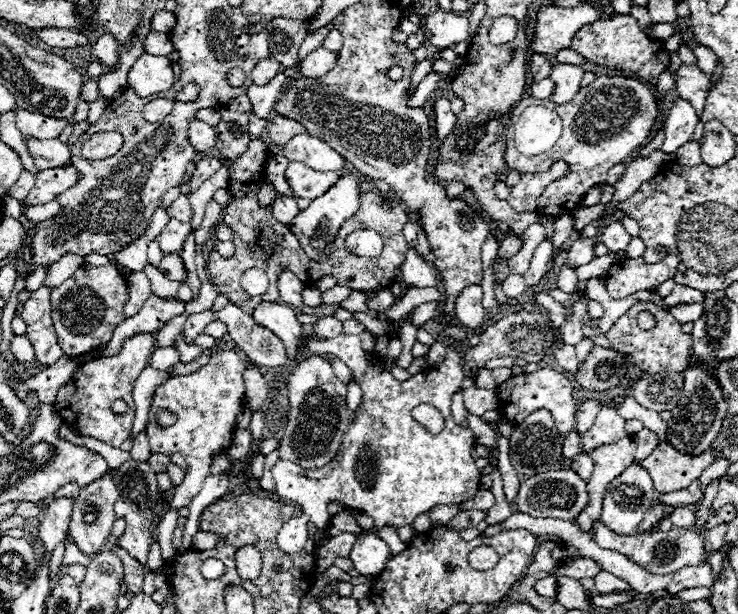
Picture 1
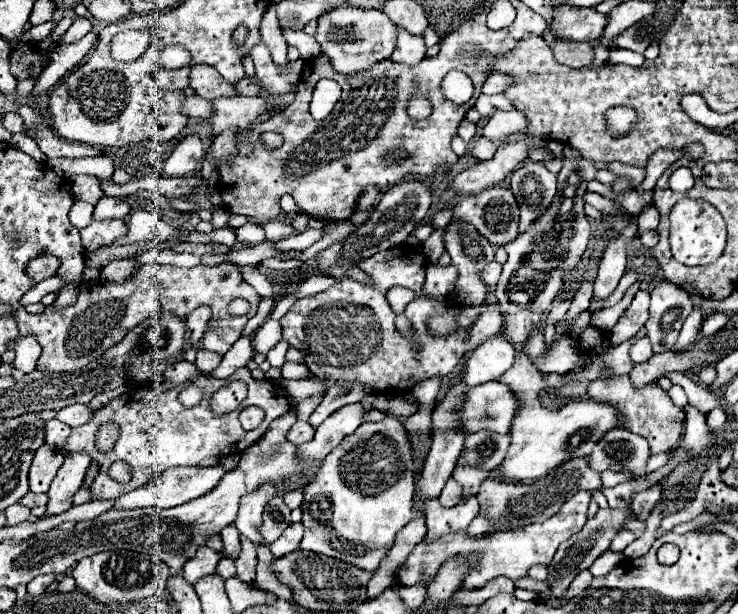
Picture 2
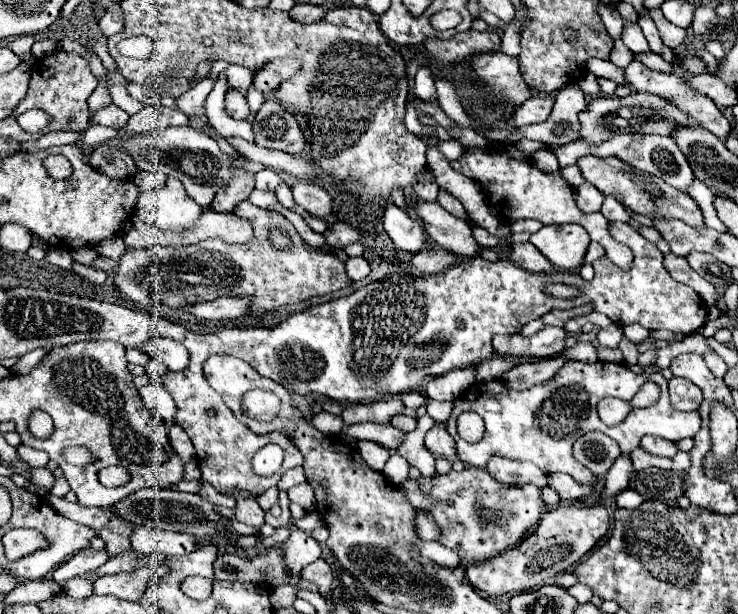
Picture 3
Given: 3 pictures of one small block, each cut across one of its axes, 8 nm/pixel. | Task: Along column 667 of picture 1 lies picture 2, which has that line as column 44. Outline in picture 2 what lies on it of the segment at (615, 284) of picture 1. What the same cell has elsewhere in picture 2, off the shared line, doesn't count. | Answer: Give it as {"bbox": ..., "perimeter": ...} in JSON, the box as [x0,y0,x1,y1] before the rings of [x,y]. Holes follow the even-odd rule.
{"bbox":[26,256,60,284],"perimeter":[[[38,256],[34,260],[28,262],[28,268],[26,268],[26,276],[38,284],[50,276],[56,274],[56,268],[60,266],[60,262],[56,260],[56,256]]]}

